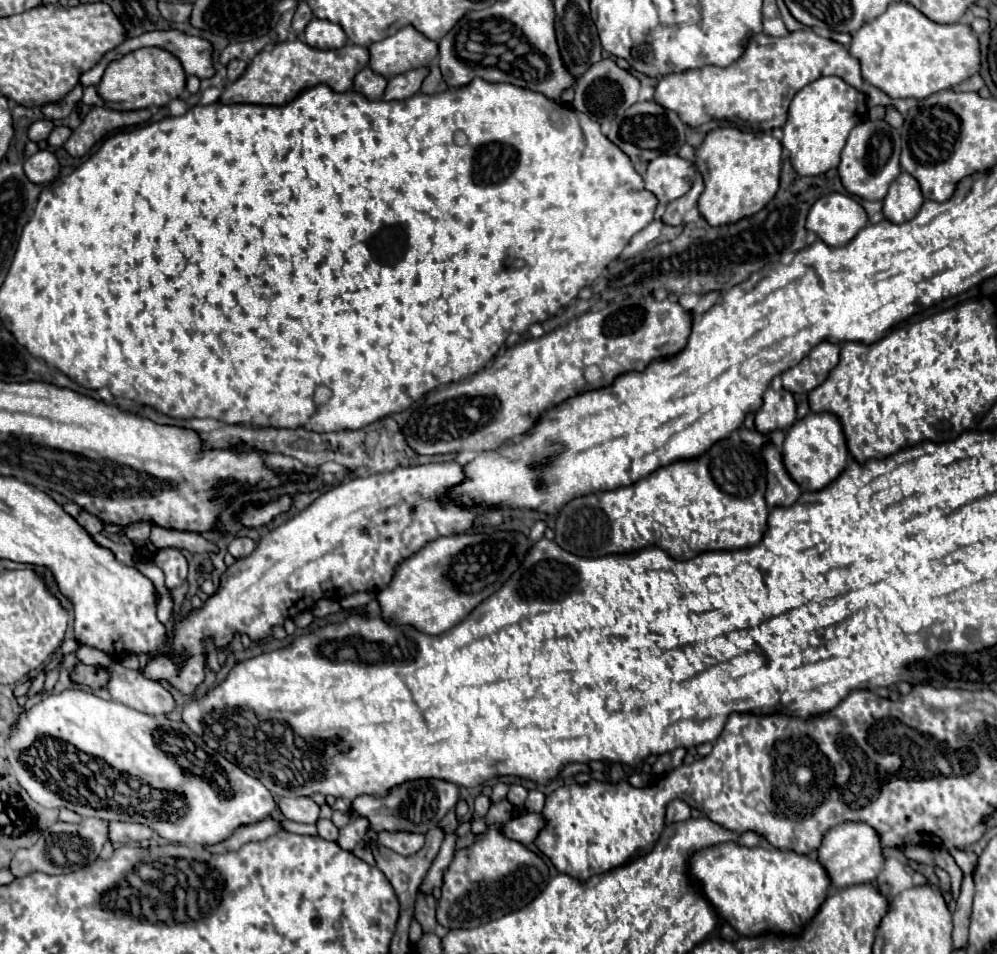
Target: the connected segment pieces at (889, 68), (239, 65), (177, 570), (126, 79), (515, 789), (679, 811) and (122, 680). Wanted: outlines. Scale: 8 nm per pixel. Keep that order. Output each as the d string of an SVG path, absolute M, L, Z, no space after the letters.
M902 1L888 5L888 9L880 17L860 27L852 35L848 53L860 61L862 79L870 83L872 87L884 91L890 99L898 99L898 97L924 99L924 97L930 97L932 93L938 93L942 89L950 89L962 83L964 79L978 73L980 69L980 45L968 25L934 23L924 13L920 13L916 7L912 7L910 3L902 3Z
M232 59L230 63L228 63L228 81L236 81L242 73L244 73L244 69L246 69L246 61L240 61L240 59Z
M160 549L160 551L156 551L154 563L164 571L168 589L180 587L182 581L186 579L188 565L186 565L186 559L182 557L182 553L178 549Z
M144 47L136 49L122 59L116 59L108 65L100 85L98 95L102 97L104 105L108 109L116 111L134 111L134 109L146 109L146 107L164 107L172 99L180 97L186 87L186 73L176 57L172 53L160 49L160 47Z
M510 785L506 799L508 799L514 807L518 807L518 805L524 805L526 795L528 795L528 791L526 791L522 785Z
M670 801L666 805L666 823L674 823L674 821L686 821L690 819L690 807L684 801Z
M110 663L106 671L110 675L106 689L114 701L148 715L164 715L174 709L176 703L172 695L160 683L144 677L138 669Z

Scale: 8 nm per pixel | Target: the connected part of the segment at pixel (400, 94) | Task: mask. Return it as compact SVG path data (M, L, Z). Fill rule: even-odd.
M420 67L420 69L410 69L408 73L402 73L402 75L396 75L396 77L388 79L388 85L386 85L386 91L384 91L382 99L392 101L392 99L412 97L414 93L420 91L422 79L426 75L428 75L428 69Z

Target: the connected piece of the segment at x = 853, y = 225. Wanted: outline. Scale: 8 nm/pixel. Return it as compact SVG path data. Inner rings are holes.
M842 193L820 197L812 205L806 219L806 229L814 231L824 243L832 247L848 245L848 241L852 241L852 237L856 237L864 225L868 225L864 207L850 195Z

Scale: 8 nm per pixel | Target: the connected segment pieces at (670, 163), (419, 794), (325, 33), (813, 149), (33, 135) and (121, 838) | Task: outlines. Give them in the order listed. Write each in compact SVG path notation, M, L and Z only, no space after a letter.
M680 155L656 157L644 175L644 185L652 191L662 205L682 197L692 187L696 177L696 167L692 161L682 159Z
M420 779L420 781L406 781L390 789L390 793L380 799L370 795L360 795L352 801L350 809L370 819L370 831L366 833L366 843L374 843L376 833L380 829L426 833L428 829L438 825L446 817L446 813L452 807L456 807L456 803L458 803L458 787L454 783L440 781L440 779Z
M316 17L306 25L304 39L314 49L340 49L346 45L346 33L340 25Z
M824 77L800 89L788 107L788 119L782 127L782 145L790 151L790 161L796 173L820 175L828 169L838 167L848 133L856 123L864 121L866 117L866 93L848 85L840 77Z
M48 119L34 121L34 123L30 125L30 129L28 129L28 137L30 137L30 141L38 143L38 141L48 139L48 135L50 135L50 131L52 131L52 129L54 129L54 123L52 123L52 121L48 121Z
M112 821L110 823L110 841L112 843L134 843L134 841L144 841L152 839L154 831L148 829L148 825L140 823L124 823L124 821Z

